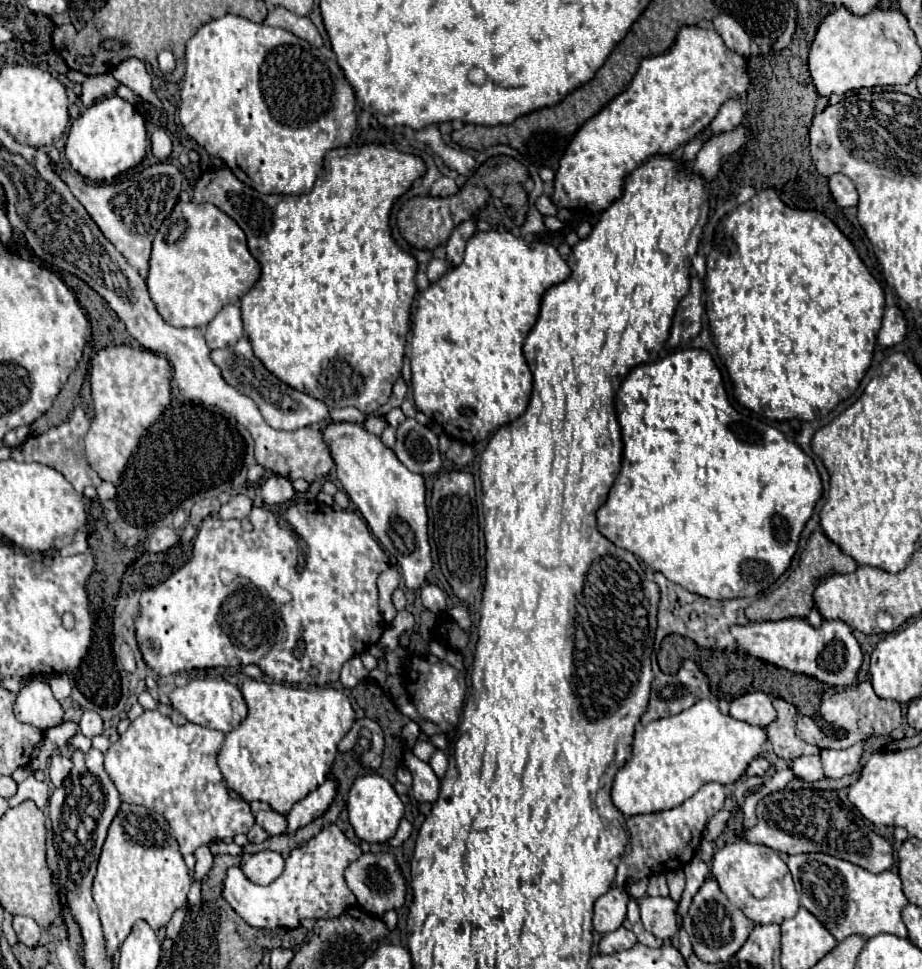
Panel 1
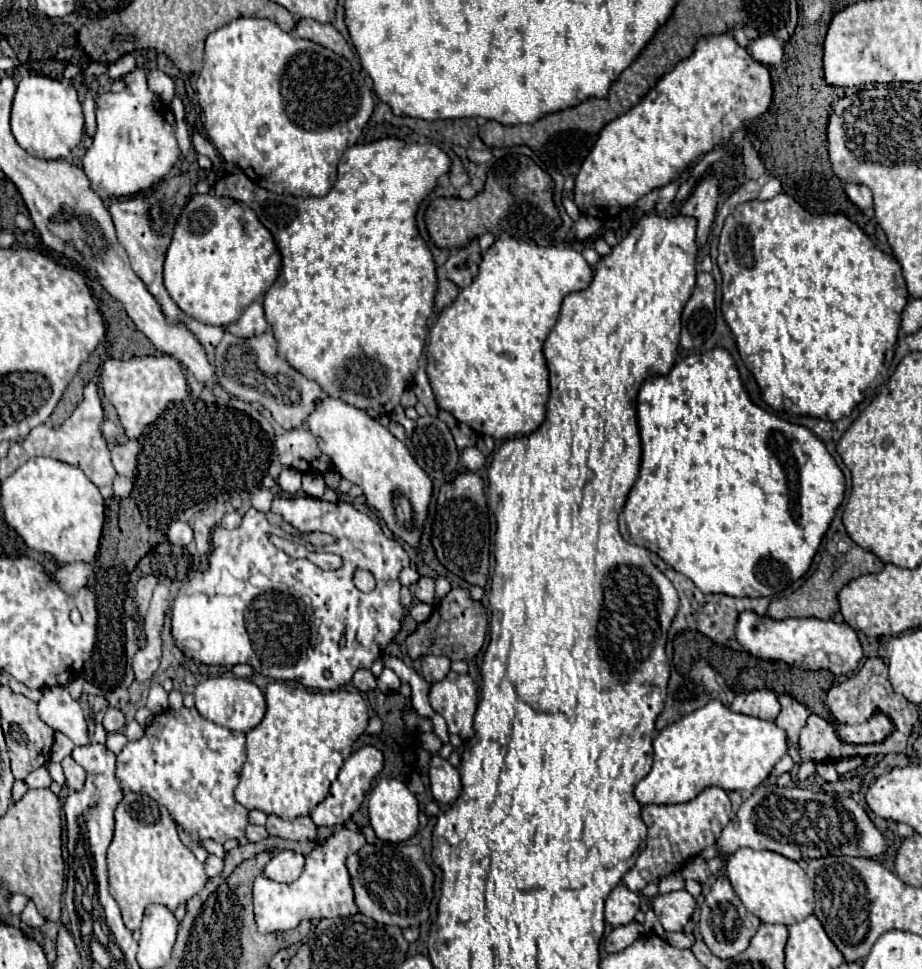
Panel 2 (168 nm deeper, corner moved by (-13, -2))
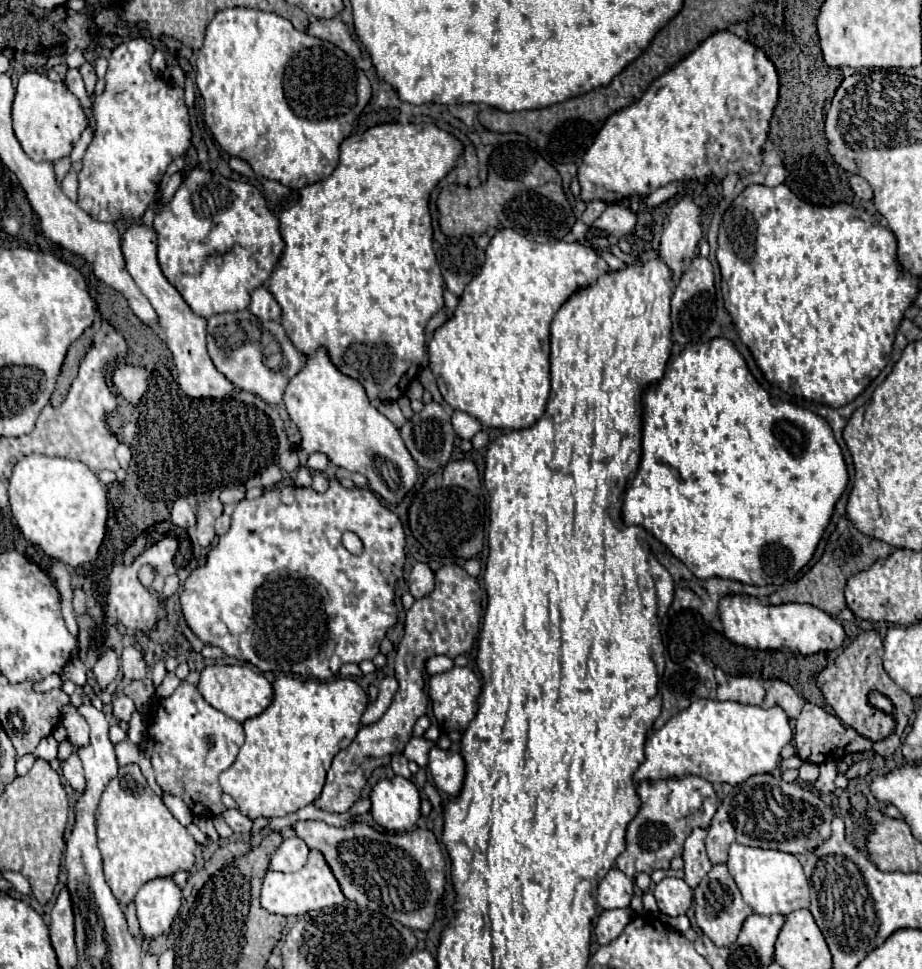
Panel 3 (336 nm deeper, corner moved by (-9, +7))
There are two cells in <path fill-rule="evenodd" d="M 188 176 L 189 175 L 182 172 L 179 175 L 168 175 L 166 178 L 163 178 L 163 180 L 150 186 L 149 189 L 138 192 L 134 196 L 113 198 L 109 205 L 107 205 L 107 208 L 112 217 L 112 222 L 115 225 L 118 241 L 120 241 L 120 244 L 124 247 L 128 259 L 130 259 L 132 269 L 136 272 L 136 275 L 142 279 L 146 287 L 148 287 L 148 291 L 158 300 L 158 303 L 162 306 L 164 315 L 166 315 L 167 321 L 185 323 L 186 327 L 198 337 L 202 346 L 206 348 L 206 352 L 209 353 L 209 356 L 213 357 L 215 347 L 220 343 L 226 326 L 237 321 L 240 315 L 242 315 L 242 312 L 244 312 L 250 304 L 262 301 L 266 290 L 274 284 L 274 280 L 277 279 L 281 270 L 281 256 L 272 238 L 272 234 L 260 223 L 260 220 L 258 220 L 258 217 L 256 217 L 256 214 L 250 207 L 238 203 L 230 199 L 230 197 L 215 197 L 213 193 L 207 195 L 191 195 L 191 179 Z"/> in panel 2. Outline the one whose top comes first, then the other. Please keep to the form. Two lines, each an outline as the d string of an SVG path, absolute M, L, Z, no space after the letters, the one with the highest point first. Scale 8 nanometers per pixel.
M182 172L179 175L168 175L149 189L138 192L134 196L113 198L107 208L115 225L118 241L124 247L132 269L148 287L148 291L158 300L167 321L185 323L186 327L198 337L209 356L213 357L215 347L220 343L225 328L206 325L186 316L172 301L163 282L163 265L172 234L174 234L174 227L191 196L191 179L188 176Z
M191 195L177 223L163 265L163 282L168 295L186 316L215 327L237 321L250 304L262 301L266 290L281 270L281 256L270 231L260 223L250 207L230 197Z

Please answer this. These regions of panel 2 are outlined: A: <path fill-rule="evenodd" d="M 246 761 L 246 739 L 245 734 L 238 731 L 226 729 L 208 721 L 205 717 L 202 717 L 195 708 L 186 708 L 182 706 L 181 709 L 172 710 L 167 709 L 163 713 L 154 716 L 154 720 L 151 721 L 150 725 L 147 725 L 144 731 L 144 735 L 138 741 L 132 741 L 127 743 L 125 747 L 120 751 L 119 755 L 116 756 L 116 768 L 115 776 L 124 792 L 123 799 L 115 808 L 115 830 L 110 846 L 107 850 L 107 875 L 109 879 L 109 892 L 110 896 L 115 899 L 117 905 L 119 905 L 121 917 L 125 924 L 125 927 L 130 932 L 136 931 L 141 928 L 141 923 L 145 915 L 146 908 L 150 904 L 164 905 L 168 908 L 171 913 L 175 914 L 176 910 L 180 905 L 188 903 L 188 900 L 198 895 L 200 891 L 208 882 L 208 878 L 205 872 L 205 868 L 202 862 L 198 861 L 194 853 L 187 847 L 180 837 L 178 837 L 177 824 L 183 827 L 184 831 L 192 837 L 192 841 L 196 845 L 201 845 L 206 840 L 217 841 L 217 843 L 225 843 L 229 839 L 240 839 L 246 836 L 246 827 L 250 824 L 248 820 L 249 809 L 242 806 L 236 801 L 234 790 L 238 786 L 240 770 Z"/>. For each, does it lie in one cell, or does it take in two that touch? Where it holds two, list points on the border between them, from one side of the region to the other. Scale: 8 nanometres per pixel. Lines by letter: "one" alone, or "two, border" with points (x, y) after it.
A: two, border (124, 792), (133, 791), (150, 796), (161, 804), (177, 823)

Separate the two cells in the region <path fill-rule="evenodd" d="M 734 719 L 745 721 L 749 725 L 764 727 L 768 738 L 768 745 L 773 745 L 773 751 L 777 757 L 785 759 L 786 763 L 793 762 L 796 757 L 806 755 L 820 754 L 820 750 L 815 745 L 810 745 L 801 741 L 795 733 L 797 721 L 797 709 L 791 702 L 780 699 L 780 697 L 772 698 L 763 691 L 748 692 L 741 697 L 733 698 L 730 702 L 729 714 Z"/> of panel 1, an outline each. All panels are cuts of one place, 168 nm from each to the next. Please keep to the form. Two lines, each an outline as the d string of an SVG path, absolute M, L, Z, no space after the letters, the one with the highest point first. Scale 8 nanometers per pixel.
M763 691L748 692L733 698L728 715L749 725L764 728L777 718L772 697Z
M780 697L772 698L772 704L777 718L765 727L765 732L768 745L773 745L775 755L785 759L785 764L788 764L796 757L820 754L815 745L807 744L797 737L795 726L798 718L795 705Z

